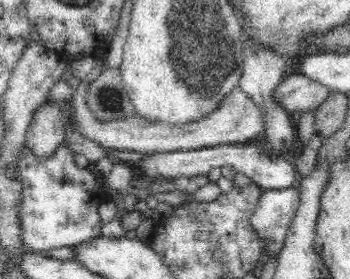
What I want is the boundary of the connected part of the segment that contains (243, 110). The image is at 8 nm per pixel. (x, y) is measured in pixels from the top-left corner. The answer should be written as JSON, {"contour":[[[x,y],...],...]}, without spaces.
{"contour":[[[83,82],[74,89],[71,101],[47,97],[44,101],[57,106],[63,116],[63,127],[75,124],[77,130],[105,150],[133,151],[135,153],[153,153],[153,151],[191,151],[205,147],[215,147],[219,143],[243,143],[259,138],[264,130],[261,108],[239,87],[225,96],[221,105],[212,114],[193,123],[173,126],[165,122],[151,122],[133,115],[123,119],[103,121],[97,119],[87,105],[88,83]]]}

